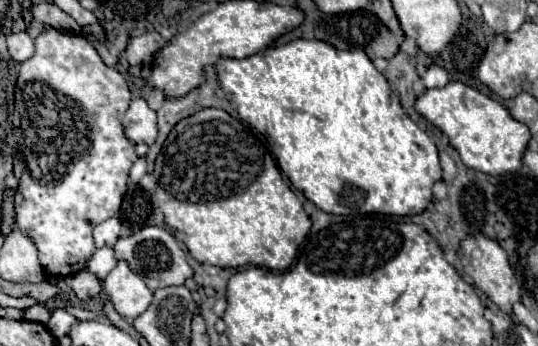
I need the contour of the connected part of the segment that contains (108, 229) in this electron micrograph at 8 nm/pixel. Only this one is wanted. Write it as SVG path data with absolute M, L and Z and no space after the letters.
M110 217L106 221L102 221L100 225L94 227L94 243L96 247L104 247L104 245L110 245L114 247L114 243L118 241L120 237L120 217Z

